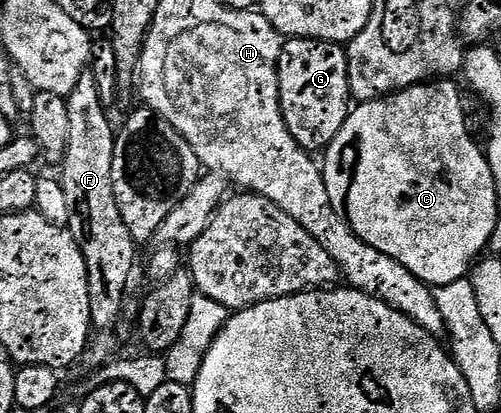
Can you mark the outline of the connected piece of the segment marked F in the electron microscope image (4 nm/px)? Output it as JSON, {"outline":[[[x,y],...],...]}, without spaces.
{"outline":[[[88,71],[77,79],[77,87],[66,97],[69,107],[69,147],[61,166],[63,190],[69,199],[71,220],[69,228],[79,238],[83,248],[91,296],[91,320],[94,328],[107,331],[119,321],[127,305],[127,288],[135,273],[137,246],[129,227],[121,219],[113,187],[113,155],[115,154],[116,126],[111,126],[99,81]]]}

